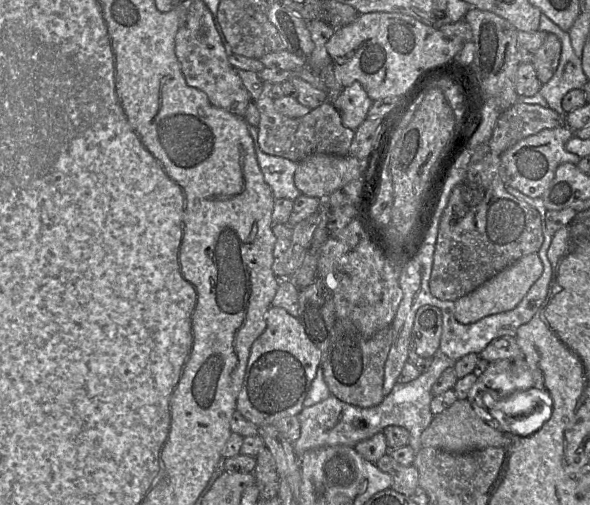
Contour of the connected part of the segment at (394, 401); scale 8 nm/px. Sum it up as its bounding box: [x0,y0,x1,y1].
[293,354,455,457]

